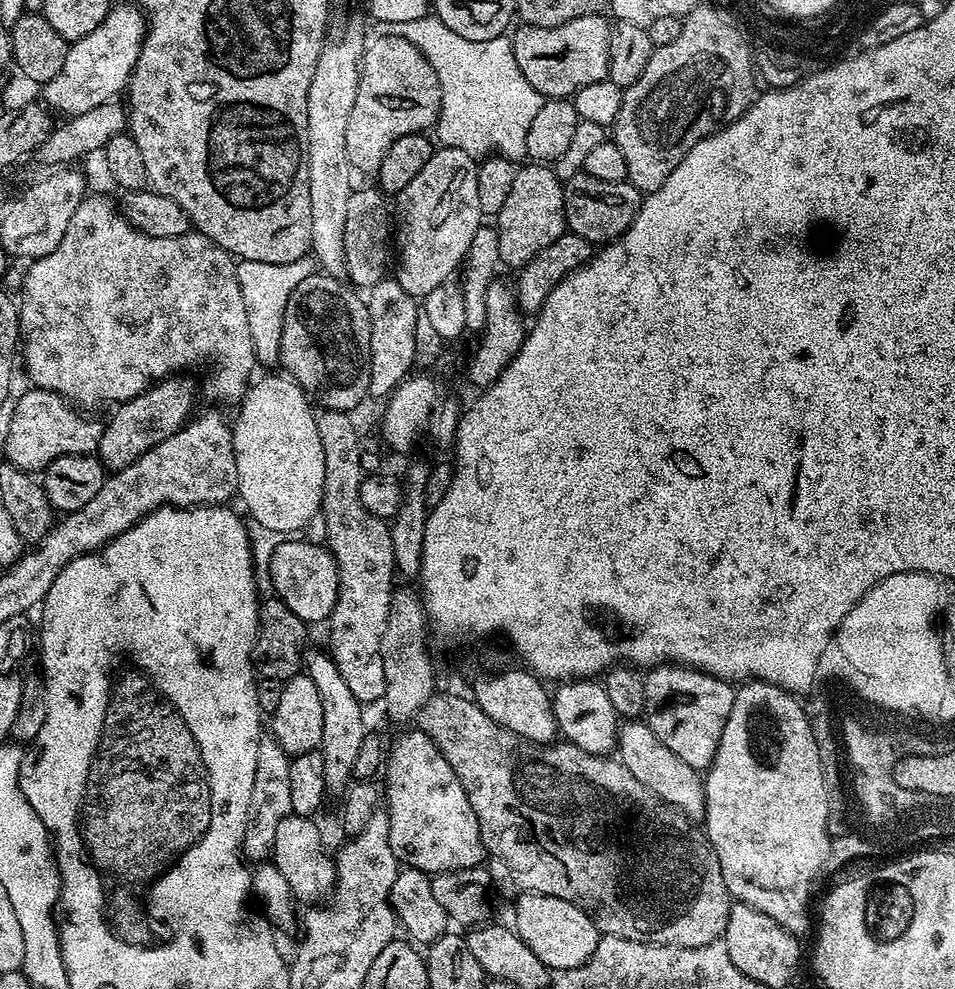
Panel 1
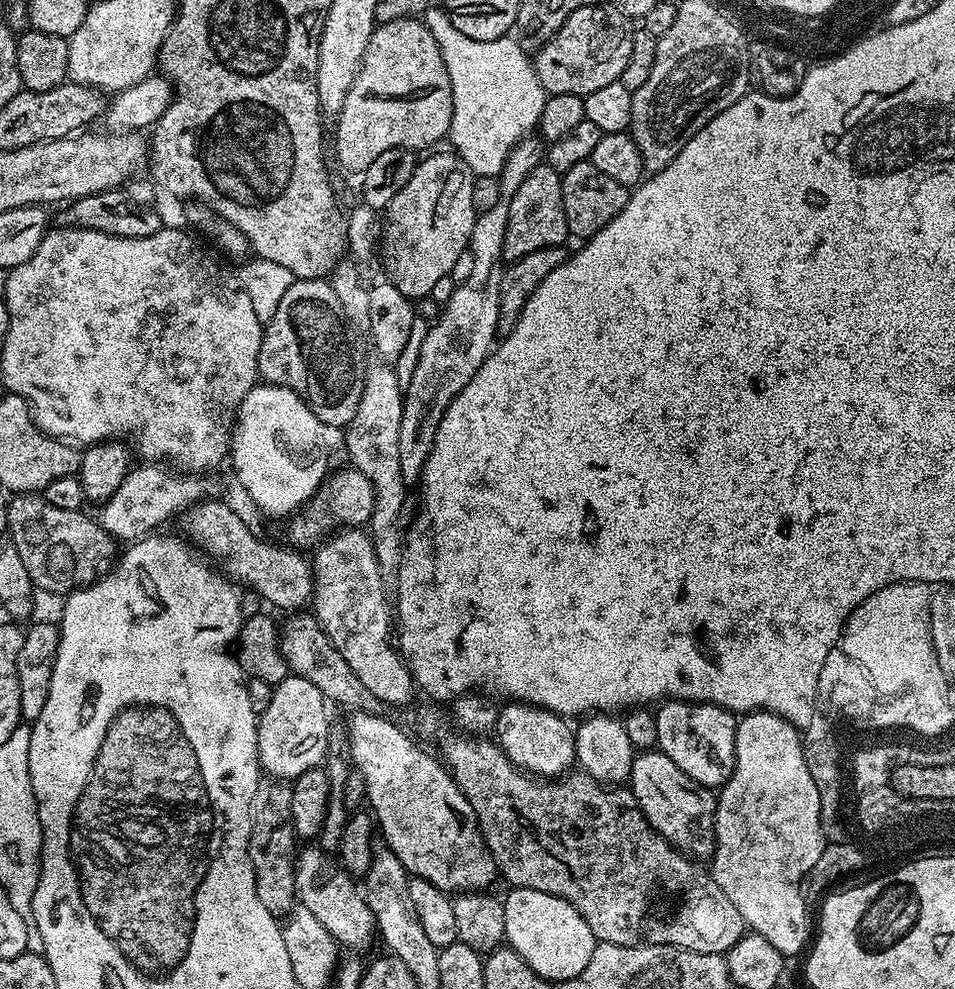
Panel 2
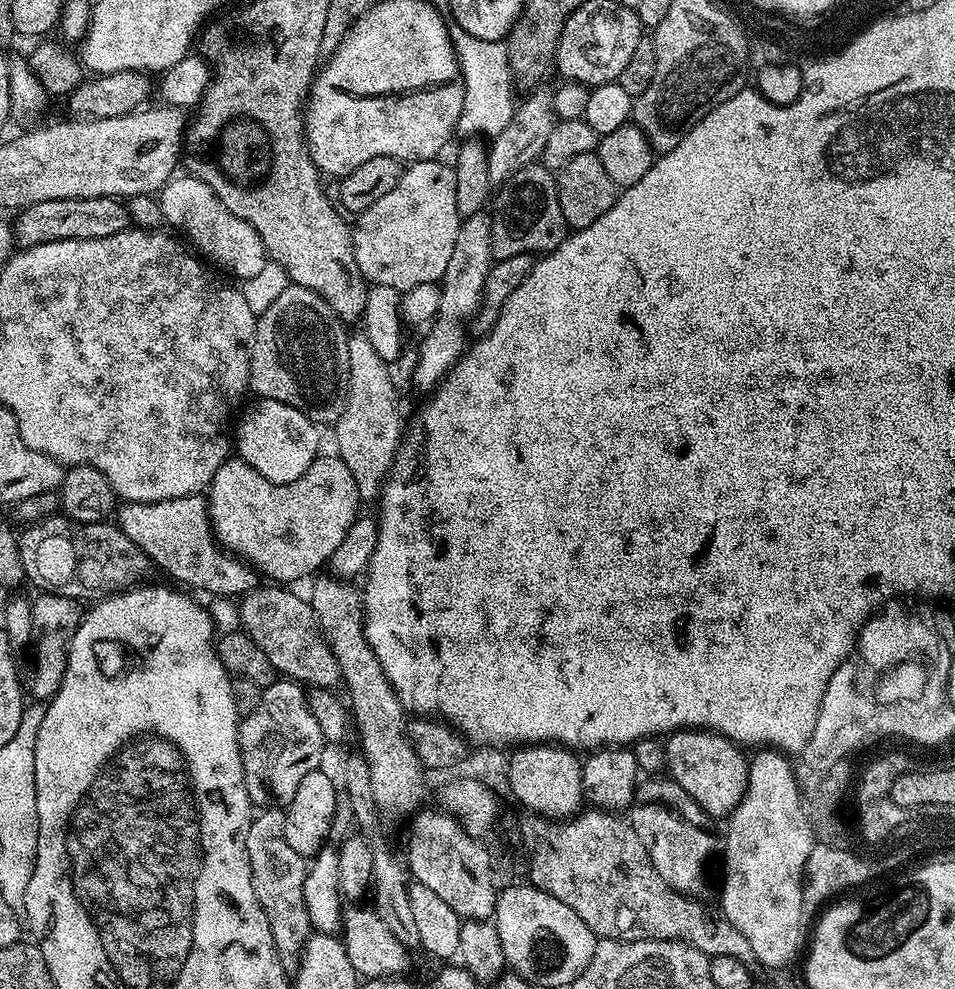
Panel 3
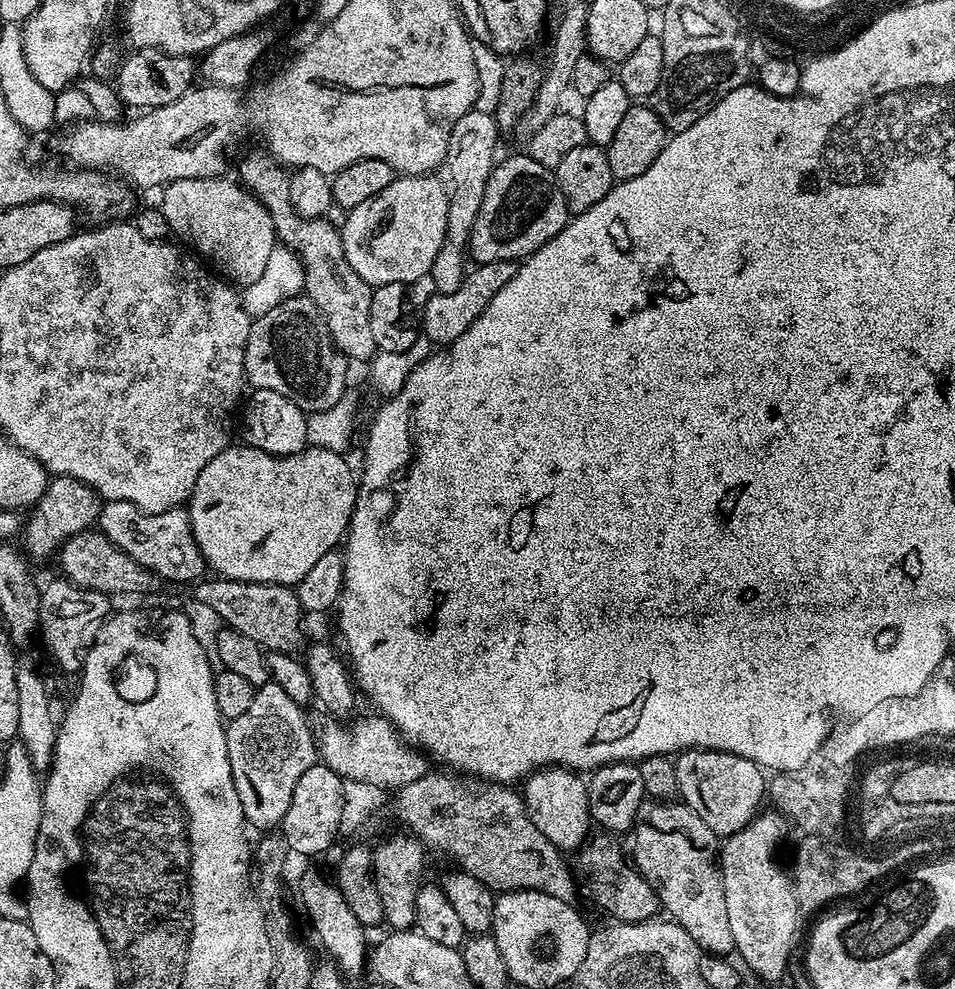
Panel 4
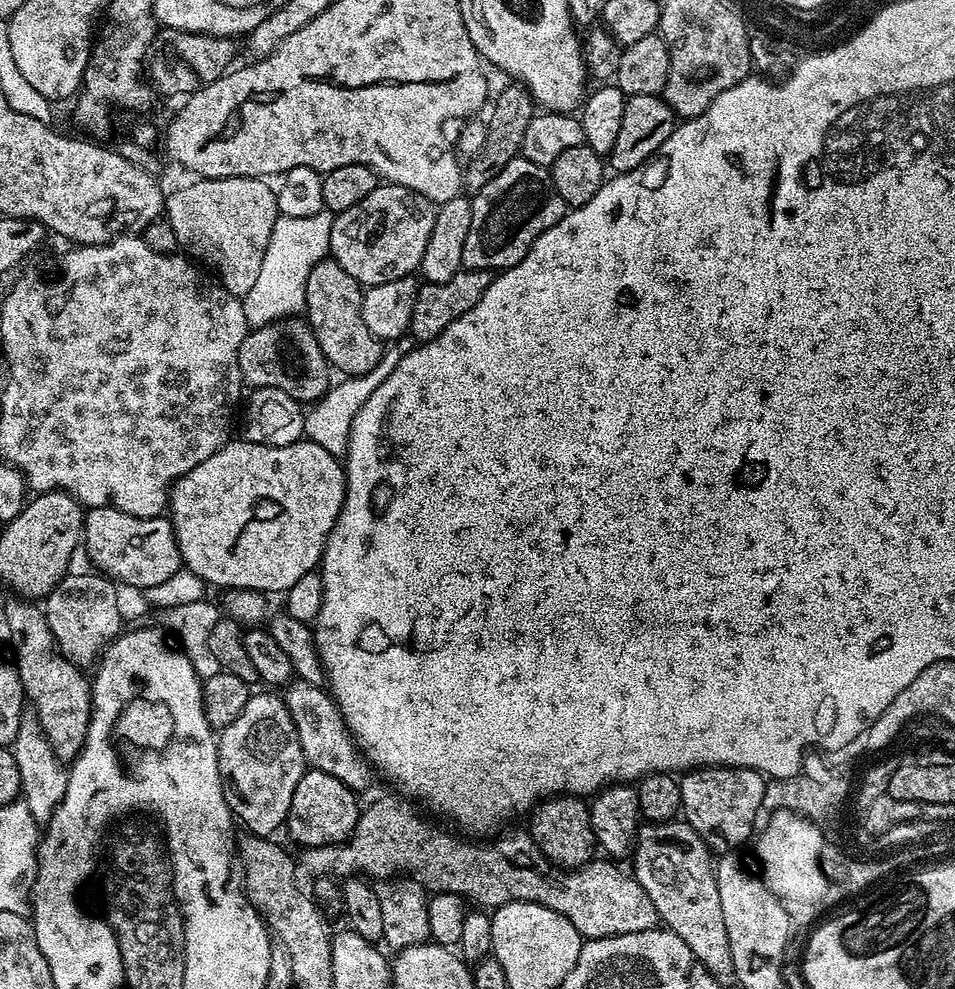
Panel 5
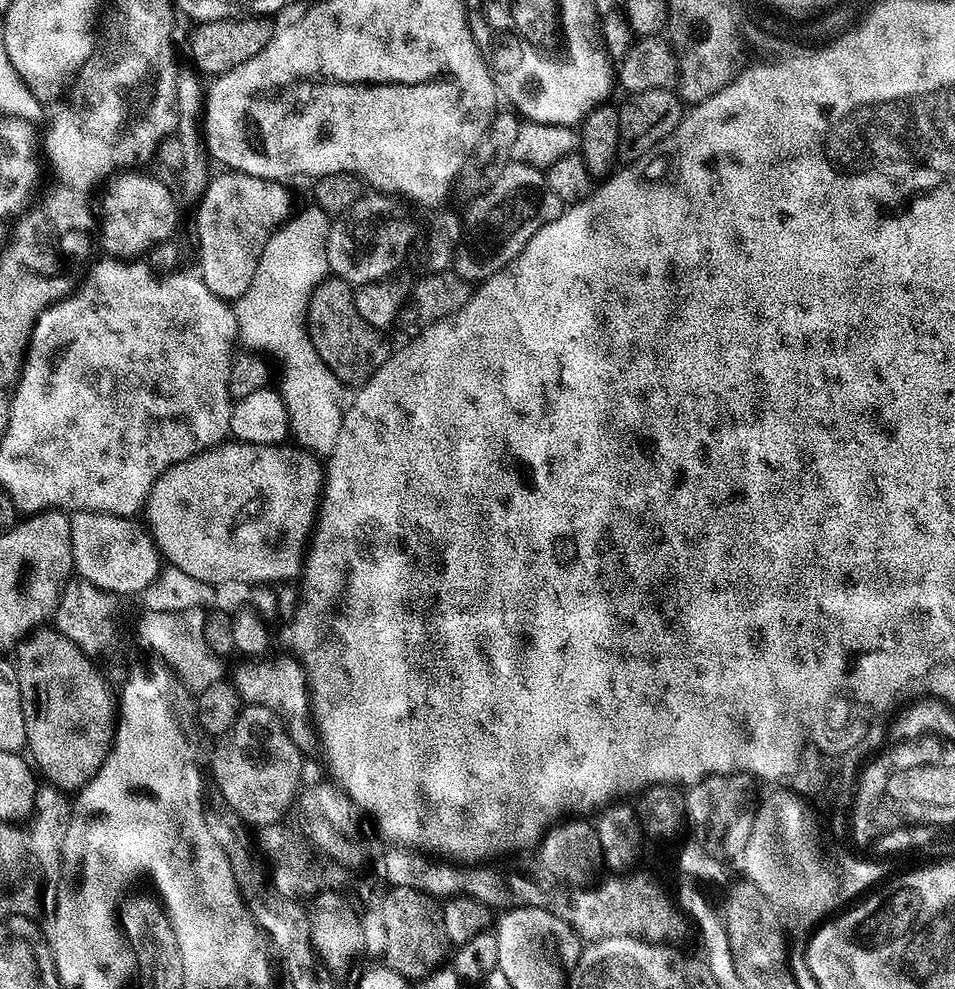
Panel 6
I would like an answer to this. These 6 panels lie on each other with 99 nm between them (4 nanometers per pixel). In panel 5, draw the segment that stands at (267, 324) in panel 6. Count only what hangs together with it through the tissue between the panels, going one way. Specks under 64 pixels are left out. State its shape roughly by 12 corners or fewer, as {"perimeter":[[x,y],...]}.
{"perimeter":[[333,213],[279,215],[242,298],[260,328],[305,311]]}

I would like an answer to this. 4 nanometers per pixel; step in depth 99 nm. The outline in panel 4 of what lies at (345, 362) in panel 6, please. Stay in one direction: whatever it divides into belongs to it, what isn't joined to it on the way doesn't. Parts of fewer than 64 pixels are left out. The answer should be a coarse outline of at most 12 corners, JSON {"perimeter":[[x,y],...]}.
{"perimeter":[[248,156],[239,183],[304,261],[304,292],[349,361],[378,351],[373,285],[346,262],[335,223],[290,202],[289,173]]}

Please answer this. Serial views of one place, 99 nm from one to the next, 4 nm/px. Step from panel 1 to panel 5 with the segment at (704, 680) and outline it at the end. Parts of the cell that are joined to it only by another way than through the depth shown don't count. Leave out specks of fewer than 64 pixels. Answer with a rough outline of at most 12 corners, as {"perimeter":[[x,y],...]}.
{"perimeter":[[705,766],[679,782],[683,819],[713,853],[750,840],[766,777]]}

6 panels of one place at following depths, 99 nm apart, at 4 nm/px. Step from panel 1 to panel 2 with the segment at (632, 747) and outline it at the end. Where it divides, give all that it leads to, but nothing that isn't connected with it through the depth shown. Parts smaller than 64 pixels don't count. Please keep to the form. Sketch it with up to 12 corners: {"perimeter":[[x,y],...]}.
{"perimeter":[[659,750],[632,759],[646,822],[689,858],[716,851],[717,793]]}

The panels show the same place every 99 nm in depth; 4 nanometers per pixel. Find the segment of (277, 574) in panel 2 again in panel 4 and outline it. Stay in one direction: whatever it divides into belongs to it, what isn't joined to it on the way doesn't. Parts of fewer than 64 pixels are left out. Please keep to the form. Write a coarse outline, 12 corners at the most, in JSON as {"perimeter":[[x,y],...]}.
{"perimeter":[[101,507],[99,531],[161,581],[205,575],[183,507]]}

